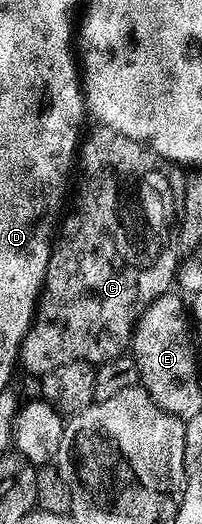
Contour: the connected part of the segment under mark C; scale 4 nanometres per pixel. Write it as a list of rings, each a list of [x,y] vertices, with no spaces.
[[[103,125],[93,128],[89,135],[87,132],[83,136],[78,147],[78,174],[74,183],[80,188],[76,191],[76,208],[63,216],[64,224],[63,219],[59,224],[44,287],[36,303],[36,316],[20,346],[19,366],[35,377],[58,369],[58,365],[70,365],[70,361],[99,365],[125,354],[144,311],[155,299],[173,290],[182,262],[177,238],[178,187],[168,176],[174,171],[173,164],[144,144],[126,137],[126,133],[118,133],[118,129]]]

